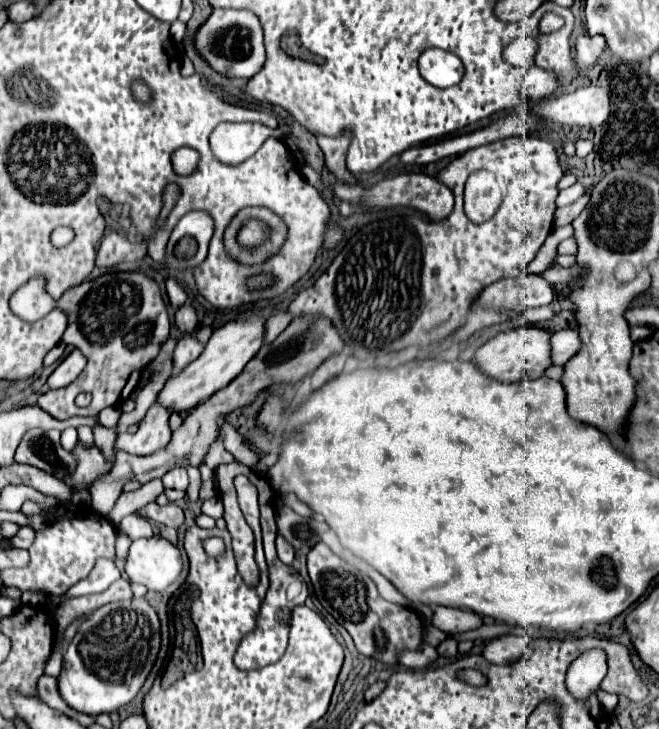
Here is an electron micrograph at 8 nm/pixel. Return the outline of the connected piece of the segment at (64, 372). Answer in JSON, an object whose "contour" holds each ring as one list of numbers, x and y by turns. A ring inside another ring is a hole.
{"contour":[[75,348,75,350,55,368,55,372,49,376,49,380,47,380,49,388,55,390,55,388,65,388,65,386,69,386,69,384,81,374,81,370,85,368,85,364,87,364,87,358,81,354,81,350]]}

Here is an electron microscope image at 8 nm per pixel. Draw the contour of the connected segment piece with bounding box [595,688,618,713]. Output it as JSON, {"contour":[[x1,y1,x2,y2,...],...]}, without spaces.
{"contour":[[600,688,595,692,597,695,600,705,609,713,611,713,616,704,618,703,618,696,615,694,609,694,604,691,601,691]]}

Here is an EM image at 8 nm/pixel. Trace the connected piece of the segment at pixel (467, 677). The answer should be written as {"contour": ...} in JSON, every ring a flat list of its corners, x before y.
{"contour":[[457,672,457,678,461,678,467,684,473,684,473,686,481,686,487,682,487,678,481,672]]}

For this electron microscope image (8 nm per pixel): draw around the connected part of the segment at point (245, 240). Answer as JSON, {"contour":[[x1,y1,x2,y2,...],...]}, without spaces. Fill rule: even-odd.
{"contour":[[251,220,239,232,239,242,245,244,245,246,257,246,257,244,261,244,265,240,265,236,267,236,267,232,265,232,263,224,257,222,257,220]]}

